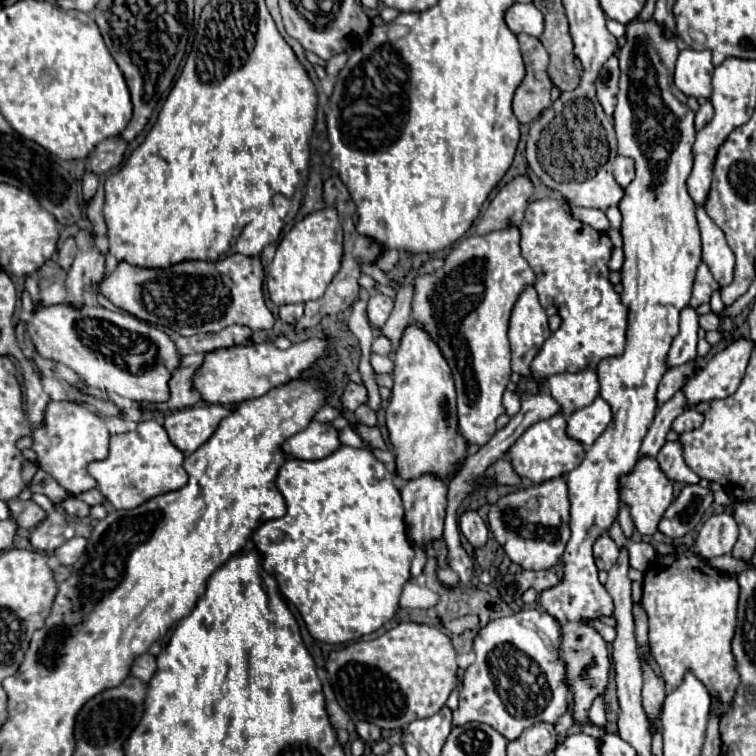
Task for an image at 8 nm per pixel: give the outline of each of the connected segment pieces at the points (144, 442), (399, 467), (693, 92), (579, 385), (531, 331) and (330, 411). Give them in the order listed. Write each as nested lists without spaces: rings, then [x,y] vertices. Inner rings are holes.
[[[154,418],[142,420],[136,430],[114,434],[110,438],[110,454],[102,462],[92,462],[90,476],[98,482],[98,490],[116,510],[130,510],[146,502],[148,498],[174,492],[186,486],[188,474],[182,468],[184,452],[178,450],[162,424]]]
[[[408,326],[394,354],[394,388],[386,408],[386,428],[396,450],[396,476],[414,480],[420,476],[436,476],[444,482],[452,480],[466,458],[468,442],[458,428],[456,392],[450,366],[444,362],[438,346],[420,330]]]
[[[686,48],[678,56],[674,82],[686,96],[710,98],[712,70],[714,70],[714,64],[710,60],[710,50]]]
[[[594,368],[554,374],[548,378],[548,390],[552,398],[562,406],[562,414],[568,416],[574,410],[594,402],[600,392],[598,374]]]
[[[528,286],[510,316],[510,348],[512,348],[512,370],[522,376],[532,376],[532,360],[542,348],[542,344],[550,338],[548,316],[538,302],[538,294],[532,286]]]
[[[325,405],[314,415],[313,420],[318,422],[331,422],[340,415],[337,408]]]

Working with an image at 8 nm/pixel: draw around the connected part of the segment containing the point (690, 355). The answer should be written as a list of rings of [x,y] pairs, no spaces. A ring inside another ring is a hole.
[[[688,306],[688,310],[684,310],[684,314],[680,316],[680,334],[674,338],[672,348],[668,352],[668,366],[680,366],[688,360],[696,360],[698,356],[698,336],[692,330],[692,312],[696,310]]]

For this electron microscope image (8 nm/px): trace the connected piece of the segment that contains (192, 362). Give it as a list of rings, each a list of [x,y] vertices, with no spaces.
[[[206,354],[184,356],[182,364],[178,366],[178,370],[170,382],[170,390],[172,390],[170,400],[164,404],[150,404],[150,408],[164,412],[164,410],[178,410],[178,408],[186,408],[186,406],[196,406],[198,402],[202,402],[200,392],[194,388],[194,376],[196,376],[196,370],[202,366],[204,356]]]

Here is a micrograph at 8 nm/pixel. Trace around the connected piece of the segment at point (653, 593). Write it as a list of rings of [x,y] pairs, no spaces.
[[[680,548],[676,554],[670,556],[656,556],[646,574],[644,574],[644,594],[642,594],[642,608],[648,614],[650,624],[650,654],[658,664],[660,674],[664,674],[664,680],[668,688],[676,688],[684,674],[692,670],[710,690],[710,694],[720,696],[718,714],[722,714],[732,700],[732,690],[736,690],[736,668],[734,658],[730,650],[730,642],[736,628],[736,606],[738,606],[738,582],[734,578],[728,578],[728,574],[718,572],[708,566],[704,558],[696,558],[694,554],[688,554],[688,548]]]

